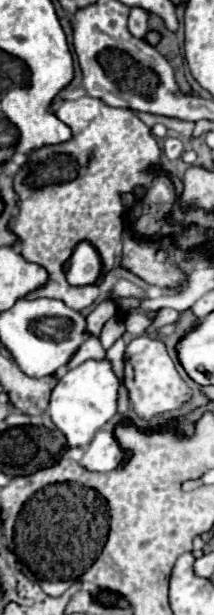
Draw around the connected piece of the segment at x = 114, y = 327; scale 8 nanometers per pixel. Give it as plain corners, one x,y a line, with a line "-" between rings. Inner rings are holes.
110,318
110,320
104,324
102,332
100,332
100,342
102,342
104,350
108,350
124,332
126,332
126,330
124,330
124,324
122,324
118,318

